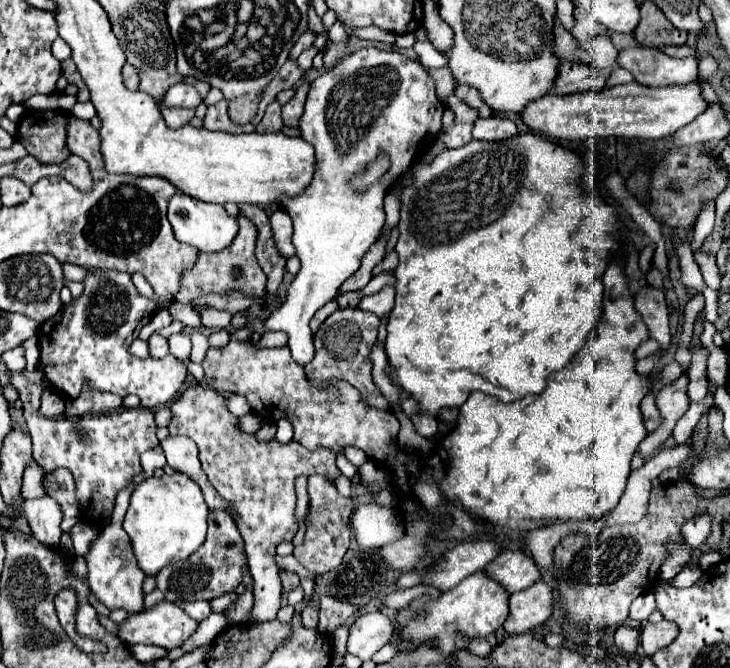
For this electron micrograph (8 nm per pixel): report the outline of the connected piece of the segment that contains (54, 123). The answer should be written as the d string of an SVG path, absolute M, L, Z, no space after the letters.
M53 109L27 111L19 121L17 137L29 155L43 163L59 163L71 155L65 145L69 119L69 113Z

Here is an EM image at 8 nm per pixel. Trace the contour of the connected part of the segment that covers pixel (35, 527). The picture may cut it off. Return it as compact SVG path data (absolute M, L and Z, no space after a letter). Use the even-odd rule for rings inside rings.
M51 497L25 500L21 507L25 519L29 519L33 535L47 545L59 545L63 511L59 503Z

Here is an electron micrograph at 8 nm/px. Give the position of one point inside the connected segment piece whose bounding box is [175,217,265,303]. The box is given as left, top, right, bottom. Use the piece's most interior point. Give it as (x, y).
(212, 273)

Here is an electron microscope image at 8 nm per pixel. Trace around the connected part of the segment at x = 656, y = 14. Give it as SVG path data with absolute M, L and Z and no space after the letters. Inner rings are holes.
M651 1L641 3L641 21L635 29L635 39L645 47L657 45L683 45L687 41L687 33L679 31L669 23L669 19L659 11L659 7Z

